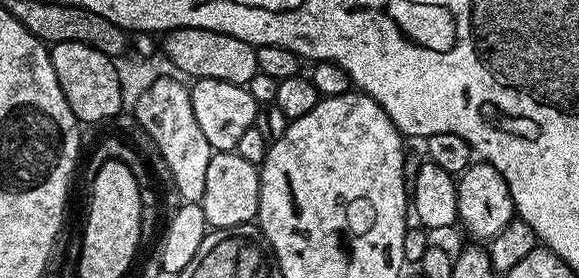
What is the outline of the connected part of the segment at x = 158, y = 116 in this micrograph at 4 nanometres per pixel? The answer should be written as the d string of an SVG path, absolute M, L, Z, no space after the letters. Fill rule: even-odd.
M160 75L146 87L134 106L134 115L138 123L146 127L158 151L162 151L162 159L166 159L166 167L170 167L170 175L174 175L181 198L188 203L199 203L206 191L206 167L210 167L214 150L210 143L206 143L206 135L202 135L198 119L194 119L189 86L183 80L172 77Z

